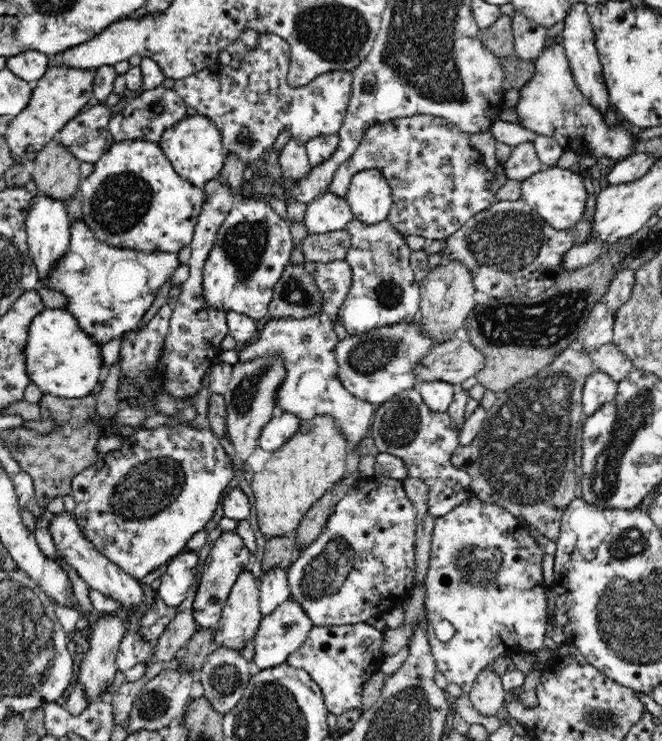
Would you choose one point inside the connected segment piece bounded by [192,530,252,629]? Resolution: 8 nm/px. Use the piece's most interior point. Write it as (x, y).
(229, 557)

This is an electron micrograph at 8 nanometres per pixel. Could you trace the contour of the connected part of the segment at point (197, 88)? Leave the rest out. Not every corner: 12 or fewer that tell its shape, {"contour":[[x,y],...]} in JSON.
{"contour":[[275,34],[239,69],[178,79],[191,112],[213,120],[249,165],[284,128],[305,142],[338,134],[352,71],[291,88]]}

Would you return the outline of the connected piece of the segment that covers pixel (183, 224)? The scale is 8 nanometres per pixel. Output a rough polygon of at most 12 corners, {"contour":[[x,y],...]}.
{"contour":[[158,142],[110,144],[82,180],[97,238],[189,245],[205,199]]}

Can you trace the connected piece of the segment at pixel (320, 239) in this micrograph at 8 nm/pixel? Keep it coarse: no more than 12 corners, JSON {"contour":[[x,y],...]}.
{"contour":[[346,230],[309,234],[301,249],[307,260],[345,260]]}

